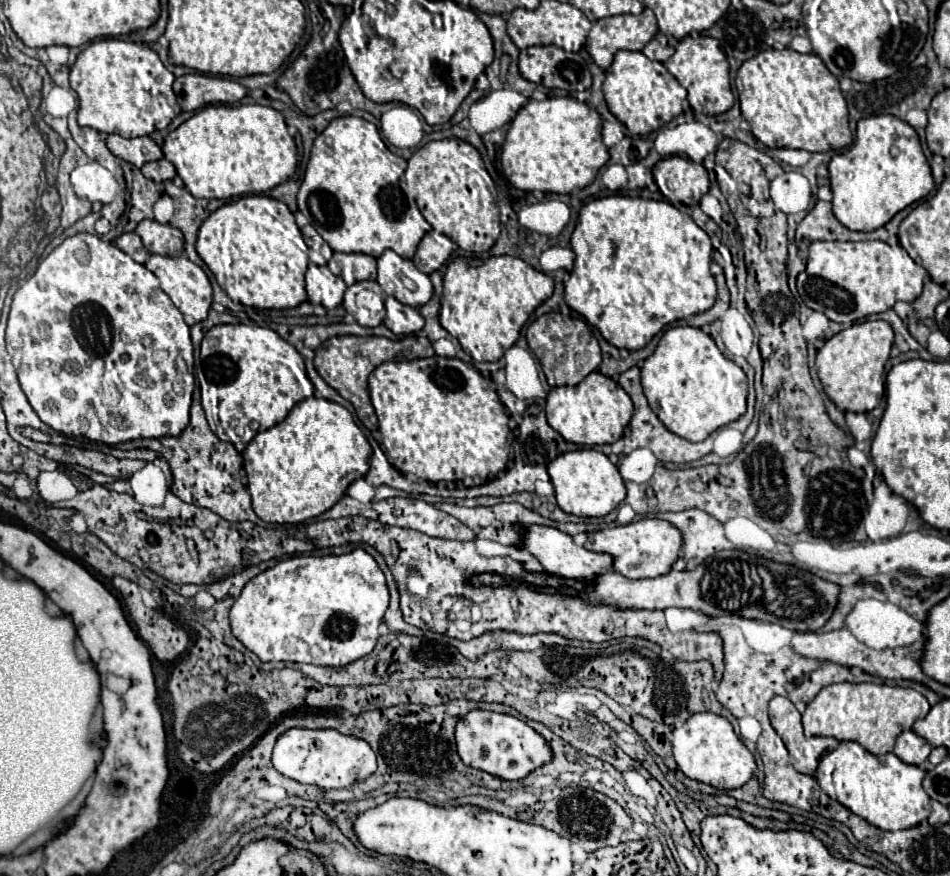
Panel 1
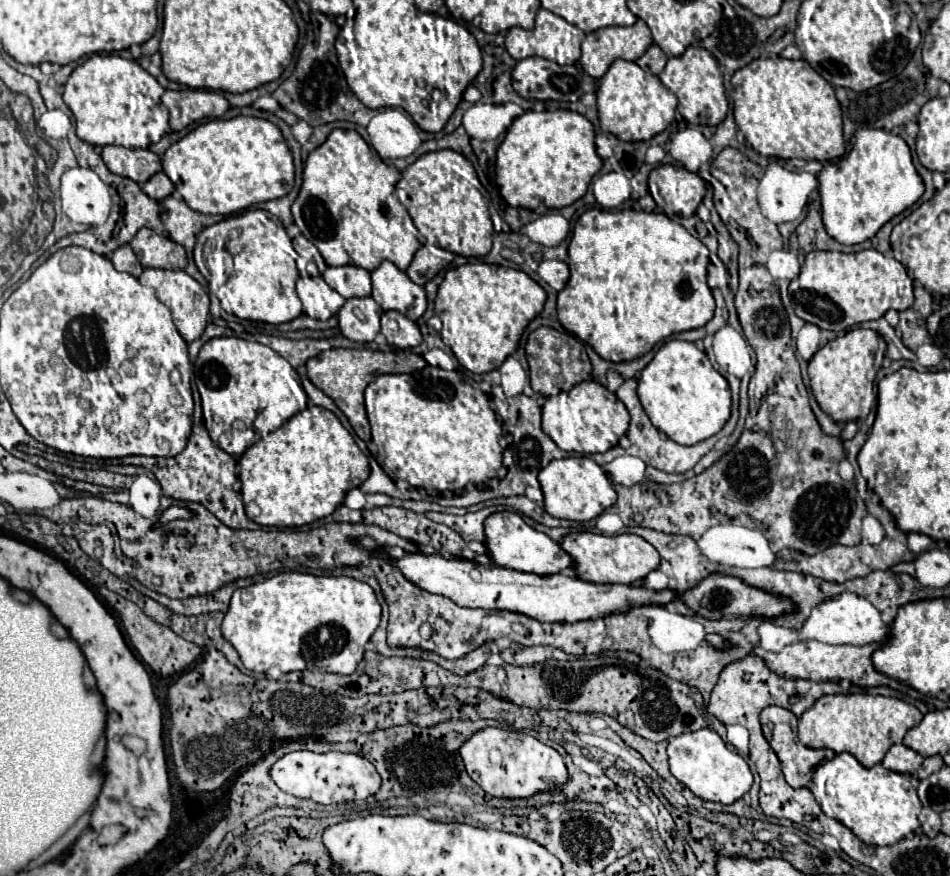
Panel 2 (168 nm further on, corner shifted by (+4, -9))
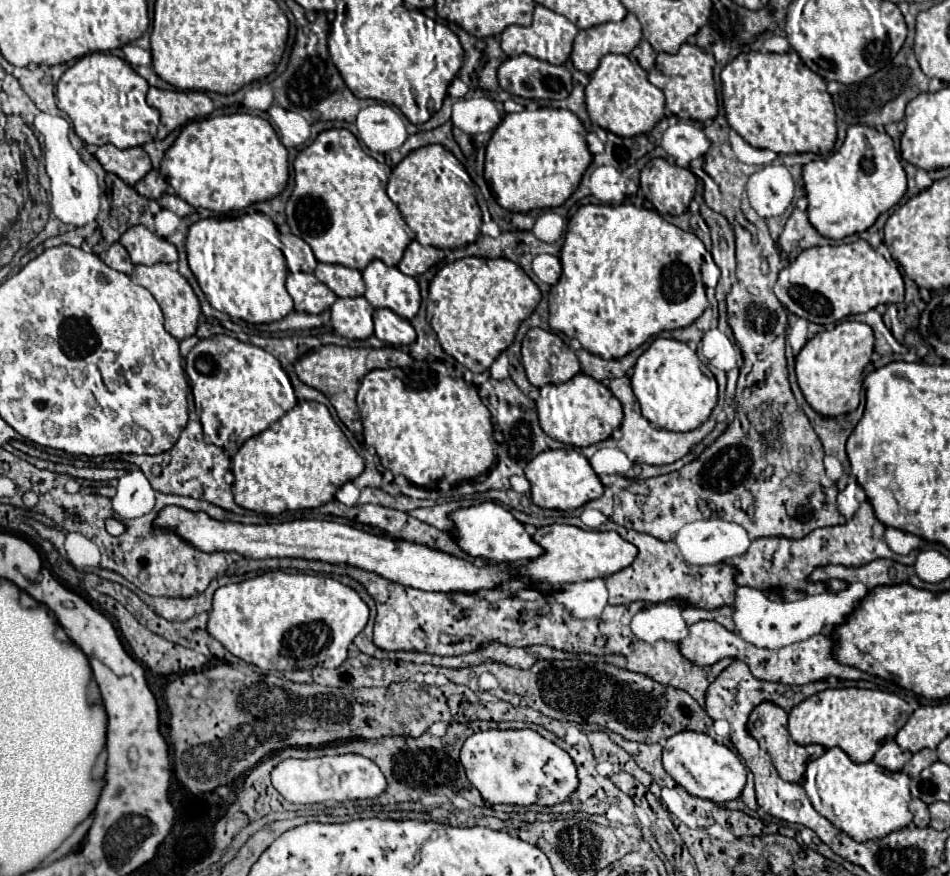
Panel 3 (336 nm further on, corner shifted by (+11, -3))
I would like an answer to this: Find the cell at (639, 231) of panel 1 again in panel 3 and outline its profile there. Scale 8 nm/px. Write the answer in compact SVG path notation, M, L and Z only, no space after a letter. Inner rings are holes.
M624 202L620 205L608 204L585 204L581 206L575 216L569 220L567 226L567 234L563 240L563 248L561 248L561 264L563 264L563 274L557 282L557 286L551 288L549 294L549 326L553 330L559 330L563 334L567 334L569 338L577 338L579 344L589 350L595 356L601 356L605 360L611 358L623 358L627 352L639 348L641 344L645 344L649 338L657 336L663 330L677 330L677 328L685 328L689 324L693 324L709 306L709 300L705 296L705 284L701 282L701 264L703 264L703 256L707 254L703 242L693 234L693 232L685 232L673 224L669 224L661 214L657 214L655 210L647 210L647 208L637 208L637 206Z

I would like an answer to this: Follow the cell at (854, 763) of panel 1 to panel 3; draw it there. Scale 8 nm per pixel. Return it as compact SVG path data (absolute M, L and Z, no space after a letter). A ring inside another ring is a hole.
M829 748L821 758L809 762L801 784L813 808L857 842L885 838L913 820L907 808L911 800L909 776L903 772L887 772L875 762L857 764L841 748Z

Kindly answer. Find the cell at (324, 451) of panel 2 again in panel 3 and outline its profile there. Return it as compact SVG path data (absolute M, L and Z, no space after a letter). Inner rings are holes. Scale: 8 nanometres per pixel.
M299 402L237 450L233 456L233 494L241 508L257 514L319 508L333 500L335 492L345 482L357 478L363 468L365 460L353 450L327 406L319 402Z

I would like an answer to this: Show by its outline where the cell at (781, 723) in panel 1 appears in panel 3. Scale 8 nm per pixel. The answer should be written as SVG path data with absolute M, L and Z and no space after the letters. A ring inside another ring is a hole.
M761 702L759 706L755 706L751 716L749 716L749 726L747 728L749 728L751 736L761 744L761 748L767 750L767 754L771 756L771 762L777 768L779 776L787 782L799 782L801 776L805 774L807 762L815 756L819 758L825 752L823 746L815 746L815 744L801 746L801 744L793 742L793 738L787 732L787 712L773 702Z

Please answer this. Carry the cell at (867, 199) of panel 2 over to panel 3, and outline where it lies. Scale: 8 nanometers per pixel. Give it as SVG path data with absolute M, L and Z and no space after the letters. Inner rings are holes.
M861 124L849 126L843 146L829 158L805 164L803 182L809 200L809 222L819 234L833 240L841 240L855 232L861 234L871 228L877 216L899 204L907 190L907 176L893 138ZM865 160L869 168L865 168Z

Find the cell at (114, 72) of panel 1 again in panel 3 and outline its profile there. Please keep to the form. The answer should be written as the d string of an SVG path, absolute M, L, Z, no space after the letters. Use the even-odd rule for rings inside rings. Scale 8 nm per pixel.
M93 52L79 58L57 82L57 106L63 110L75 128L75 134L85 144L115 144L117 148L143 146L157 136L159 112L145 102L149 84L123 58Z

